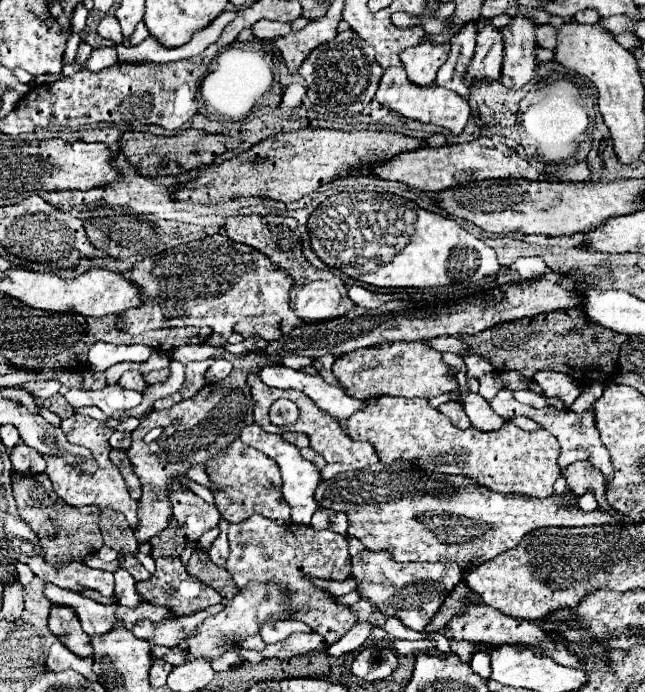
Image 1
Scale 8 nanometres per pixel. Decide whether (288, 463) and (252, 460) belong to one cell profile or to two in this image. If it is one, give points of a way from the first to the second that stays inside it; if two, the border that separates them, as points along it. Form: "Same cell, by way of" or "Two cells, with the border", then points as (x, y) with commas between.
Two cells, with the border (239, 439), (247, 444), (247, 446), (252, 446), (255, 450), (273, 459), (274, 463), (277, 463), (278, 471), (280, 471), (282, 478), (282, 491)

